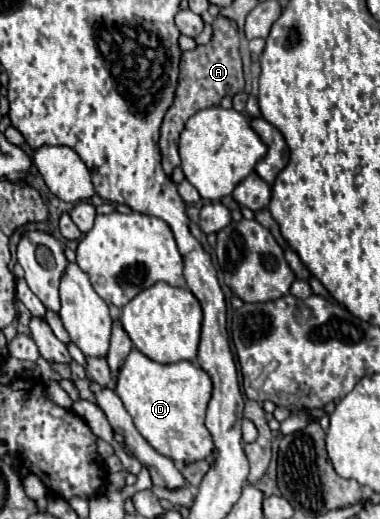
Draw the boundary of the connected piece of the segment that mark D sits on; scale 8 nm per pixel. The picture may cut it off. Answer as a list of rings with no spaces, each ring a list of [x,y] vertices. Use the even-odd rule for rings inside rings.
[[[132,348],[118,370],[116,394],[124,402],[124,408],[134,420],[138,432],[160,454],[188,464],[208,458],[214,450],[210,432],[204,424],[206,406],[212,396],[212,380],[200,366],[192,362],[158,364]]]

